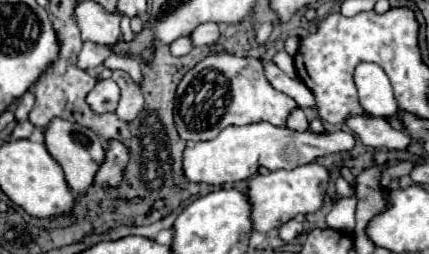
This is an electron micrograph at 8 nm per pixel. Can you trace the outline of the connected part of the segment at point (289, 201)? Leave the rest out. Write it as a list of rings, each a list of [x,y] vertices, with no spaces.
[[[307,163],[291,171],[283,169],[283,171],[273,171],[269,175],[255,175],[247,189],[253,207],[251,215],[253,229],[265,233],[271,229],[279,229],[283,223],[295,219],[297,215],[319,211],[327,193],[327,185],[329,185],[329,171],[319,163]]]

